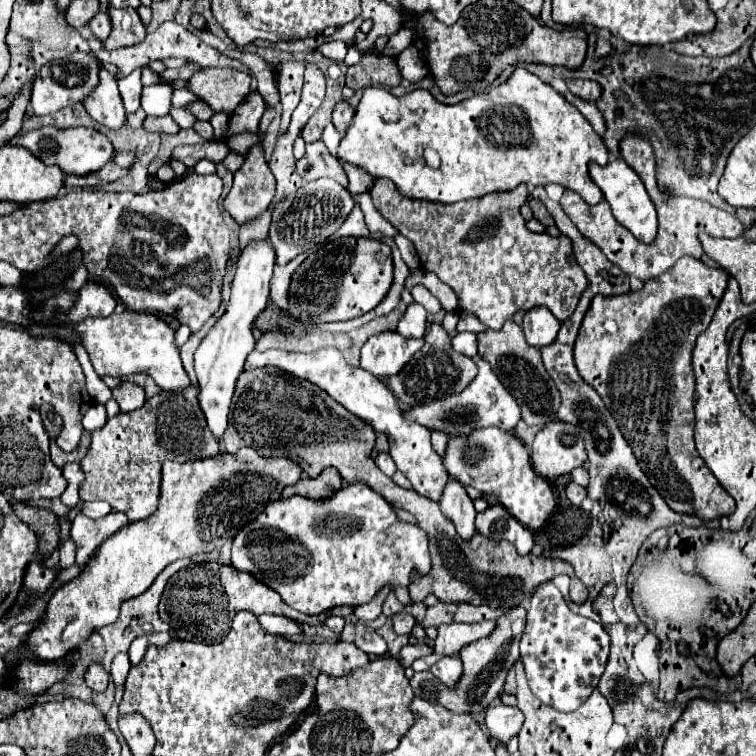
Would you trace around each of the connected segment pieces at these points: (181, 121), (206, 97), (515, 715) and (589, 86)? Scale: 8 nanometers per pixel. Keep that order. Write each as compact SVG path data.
M172 108L170 116L178 122L180 128L192 128L194 122L196 122L196 116L190 110L186 110L186 108Z
M202 68L188 84L216 112L232 112L251 91L251 76L232 68Z
M492 706L486 710L486 728L490 732L490 738L498 744L508 744L510 738L514 738L524 722L524 716L514 706Z
M576 78L576 80L566 80L566 84L568 84L568 90L574 96L578 96L582 100L588 100L588 102L596 102L600 98L600 94L602 94L600 84L594 82L594 80L580 80L580 78Z

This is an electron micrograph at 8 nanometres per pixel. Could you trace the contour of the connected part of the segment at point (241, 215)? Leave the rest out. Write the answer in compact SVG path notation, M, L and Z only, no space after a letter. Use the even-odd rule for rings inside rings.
M254 144L238 172L234 172L234 186L224 200L226 212L242 226L268 210L274 200L276 180L264 158L262 144Z

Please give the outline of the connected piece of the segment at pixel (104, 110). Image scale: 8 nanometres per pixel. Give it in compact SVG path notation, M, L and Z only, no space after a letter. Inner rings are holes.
M100 68L100 86L96 86L92 96L84 100L84 108L94 120L108 128L120 128L126 122L126 112L118 92L118 78L106 68Z

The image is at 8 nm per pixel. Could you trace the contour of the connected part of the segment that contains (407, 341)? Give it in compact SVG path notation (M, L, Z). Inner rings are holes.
M396 330L378 332L376 336L370 336L362 346L360 366L378 378L398 374L412 358L412 354L422 348L422 344L424 340L406 338Z

